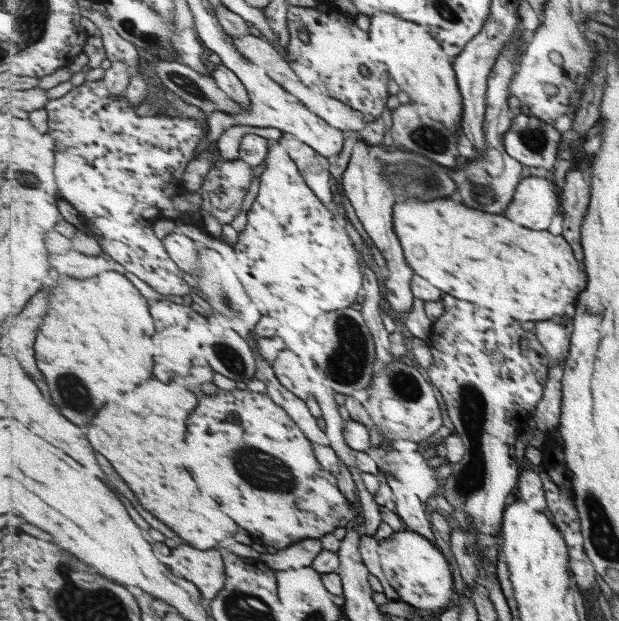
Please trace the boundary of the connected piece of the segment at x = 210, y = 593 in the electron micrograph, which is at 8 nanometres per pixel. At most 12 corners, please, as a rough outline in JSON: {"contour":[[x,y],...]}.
{"contour":[[190,545],[157,557],[206,599],[225,588],[228,573],[216,549]]}

